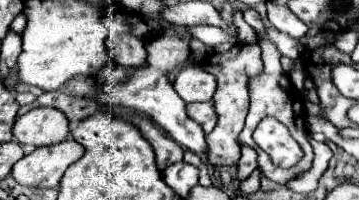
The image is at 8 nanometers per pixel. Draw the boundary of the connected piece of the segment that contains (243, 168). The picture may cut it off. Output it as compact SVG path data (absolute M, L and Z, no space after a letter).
M245 147L241 151L241 159L237 163L237 181L245 181L257 169L257 155L253 149Z

